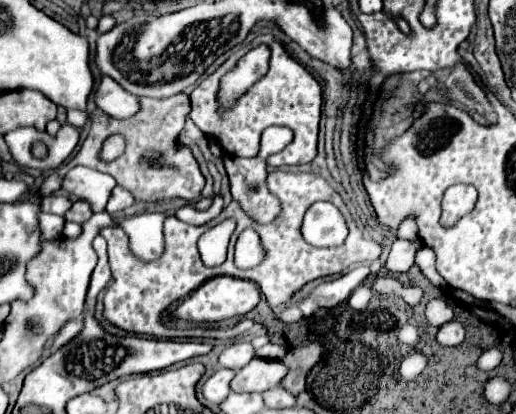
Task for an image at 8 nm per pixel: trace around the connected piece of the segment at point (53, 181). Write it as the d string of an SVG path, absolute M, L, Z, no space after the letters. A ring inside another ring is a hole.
M177 93L175 97L165 97L165 99L139 97L139 107L141 109L129 119L115 119L101 109L93 109L91 131L85 143L81 145L81 149L71 161L57 167L45 179L45 183L41 185L41 193L51 195L59 191L65 173L73 169L75 165L85 165L85 167L109 173L117 181L119 187L127 189L135 197L135 201L163 201L163 199L181 197L187 201L195 201L195 207L205 211L211 205L213 197L201 197L201 191L205 187L205 177L199 165L195 163L195 159L191 157L191 149L177 141L177 135L185 127L185 119L191 111L189 97L185 93ZM115 133L127 137L127 151L115 161L105 163L99 159L99 153L101 153L103 141Z

